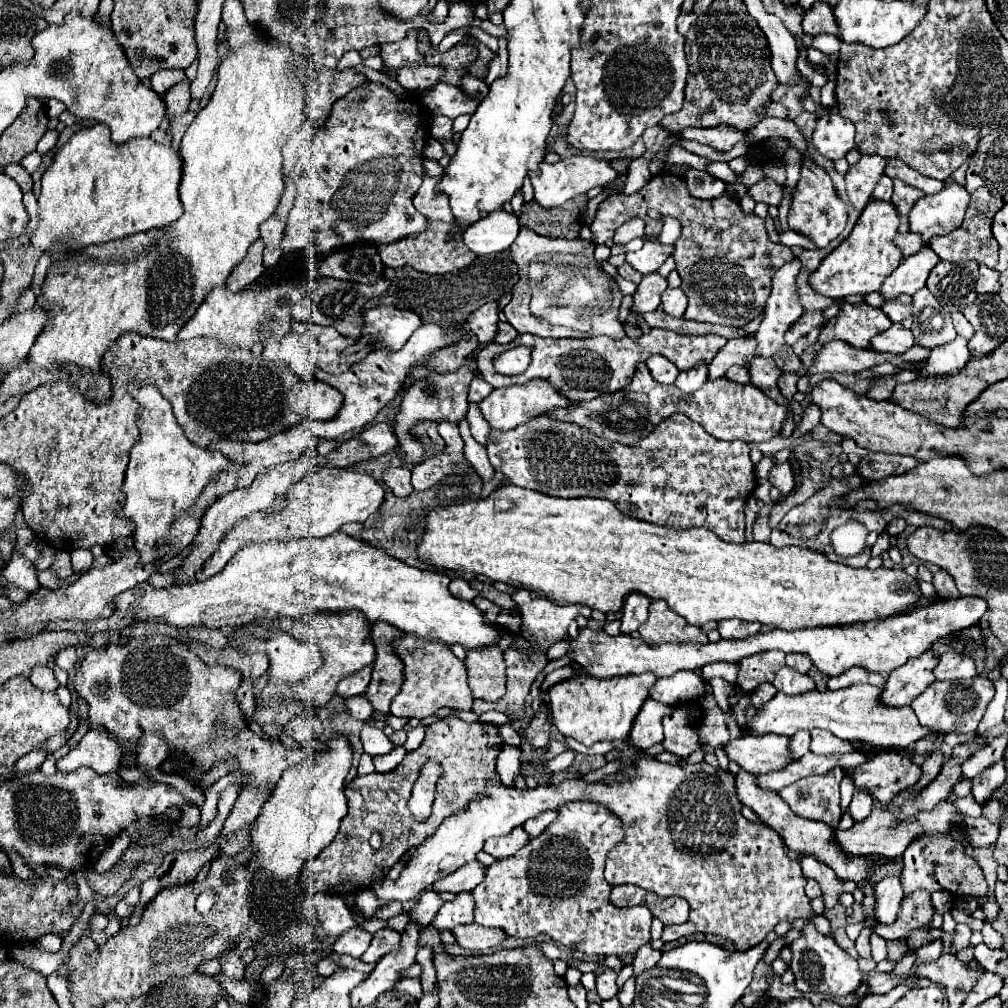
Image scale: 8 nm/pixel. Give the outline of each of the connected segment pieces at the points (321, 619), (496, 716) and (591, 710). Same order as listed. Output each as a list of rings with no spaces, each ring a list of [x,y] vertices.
[[[343,611],[343,613],[311,613],[297,619],[279,619],[279,631],[289,633],[291,637],[313,643],[323,653],[323,665],[317,669],[317,683],[307,683],[307,701],[323,707],[335,693],[337,683],[351,675],[353,671],[369,665],[375,657],[375,647],[369,635],[371,625],[365,621],[359,611]]]
[[[495,710],[487,711],[478,718],[478,721],[482,723],[491,723],[498,726],[509,724],[511,720],[511,717],[507,717],[504,713]]]
[[[645,673],[615,679],[595,679],[579,675],[563,683],[557,683],[547,691],[553,723],[565,737],[573,737],[585,747],[591,747],[599,741],[625,741],[629,739],[631,725],[643,703],[649,699],[649,689],[655,685],[655,681],[657,677]]]

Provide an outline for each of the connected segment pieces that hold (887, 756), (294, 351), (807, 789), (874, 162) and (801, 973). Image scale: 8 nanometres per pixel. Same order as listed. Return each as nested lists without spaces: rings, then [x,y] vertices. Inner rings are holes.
[[[881,751],[871,761],[853,769],[857,787],[869,787],[873,795],[887,805],[899,791],[921,779],[921,767],[901,751]]]
[[[289,331],[283,337],[271,337],[263,343],[263,357],[291,367],[301,381],[313,381],[319,361],[319,341],[309,333]]]
[[[833,767],[825,775],[805,777],[795,785],[783,787],[779,795],[793,809],[793,813],[813,821],[823,821],[833,829],[837,829],[838,825],[838,829],[847,830],[855,822],[847,812],[843,814],[841,811],[841,801],[839,801],[841,779],[843,779],[843,769]]]
[[[861,155],[861,159],[847,169],[847,173],[845,173],[847,195],[849,195],[851,205],[857,211],[863,211],[863,207],[869,203],[873,189],[883,175],[885,163],[887,163],[885,157]]]
[[[807,921],[801,929],[801,937],[797,937],[789,945],[793,959],[789,963],[789,969],[795,975],[795,987],[803,993],[825,993],[829,997],[833,995],[849,995],[855,993],[859,983],[863,981],[863,973],[857,967],[857,959],[851,957],[847,951],[839,947],[839,943],[831,935],[823,935],[817,931],[813,921]]]

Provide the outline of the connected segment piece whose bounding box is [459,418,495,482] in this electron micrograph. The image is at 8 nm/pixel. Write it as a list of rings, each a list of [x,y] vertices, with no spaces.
[[[467,419],[461,420],[459,424],[460,435],[464,441],[464,456],[471,466],[487,482],[493,478],[494,468],[489,462],[486,448],[473,439]]]

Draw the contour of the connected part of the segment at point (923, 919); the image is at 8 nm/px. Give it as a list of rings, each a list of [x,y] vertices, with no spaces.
[[[919,889],[907,897],[903,897],[895,923],[891,925],[877,925],[875,933],[883,939],[907,939],[909,931],[925,927],[931,923],[935,909],[931,903],[931,893]]]

